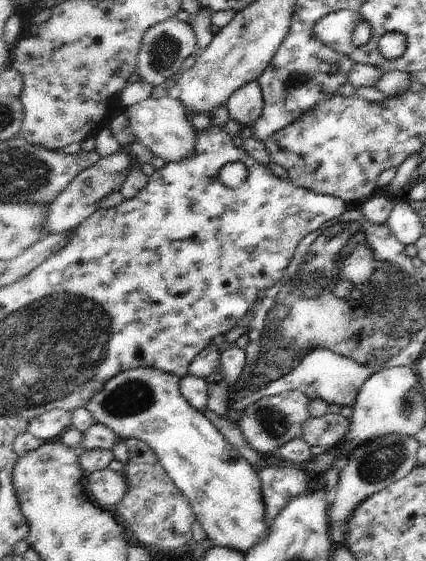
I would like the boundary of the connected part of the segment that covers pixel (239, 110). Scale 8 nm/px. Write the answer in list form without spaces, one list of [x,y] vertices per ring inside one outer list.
[[[260,80],[254,81],[240,89],[231,98],[227,107],[230,117],[243,124],[243,127],[251,124],[252,128],[255,128],[266,108],[263,86],[260,84]]]

